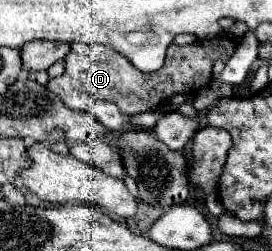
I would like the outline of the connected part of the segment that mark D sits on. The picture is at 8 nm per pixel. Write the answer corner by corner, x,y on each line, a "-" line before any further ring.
217,39
211,41
195,41
193,45
179,47
171,43
167,47
167,57
163,69
155,73
141,73
135,69
123,55
107,49
105,45
87,45
87,43
73,43
69,55
65,57
65,73
57,79
49,79
47,89
61,97
61,101
70,109
86,111
93,101
113,101
125,115
135,115
149,111
173,95
179,93
193,93
205,87
211,81
211,69
215,61
227,61
233,53
229,43
219,43

